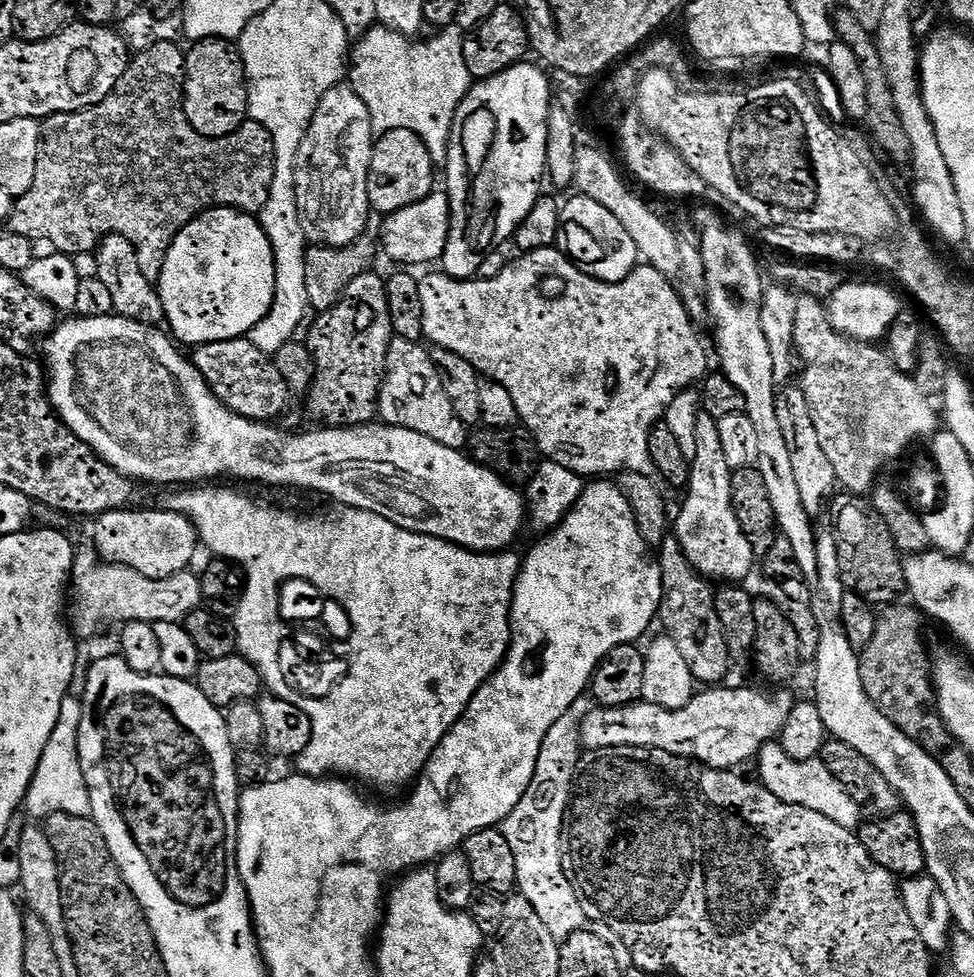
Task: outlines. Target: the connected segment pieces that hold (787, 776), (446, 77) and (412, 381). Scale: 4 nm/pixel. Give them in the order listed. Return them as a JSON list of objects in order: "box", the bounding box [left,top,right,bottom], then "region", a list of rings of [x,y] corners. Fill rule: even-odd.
[{"box":[756,741,864,831],"region":[[[769,741],[761,746],[756,756],[757,762],[760,774],[760,776],[758,775],[759,781],[780,801],[789,802],[790,805],[804,806],[820,814],[826,814],[826,818],[830,818],[831,821],[852,831],[861,827],[864,817],[862,817],[859,804],[824,765],[815,761],[797,761],[788,756],[782,745],[775,741]]]},{"box":[350,26,474,136],"region":[[[381,26],[371,27],[361,36],[364,37],[357,44],[355,41],[350,52],[350,80],[352,76],[352,84],[369,108],[367,111],[374,114],[375,119],[386,122],[389,129],[405,128],[418,135],[428,132],[428,128],[440,132],[440,136],[454,132],[456,111],[462,108],[474,87],[474,77],[459,38],[452,32],[444,32],[433,40],[422,40]]]},{"box":[378,346,468,448],"region":[[[414,346],[408,354],[407,364],[398,364],[392,370],[385,371],[380,385],[380,398],[378,401],[378,416],[383,423],[392,424],[395,428],[405,428],[406,430],[414,430],[418,434],[426,434],[426,438],[434,438],[434,442],[442,442],[442,446],[450,446],[451,448],[465,447],[468,442],[467,428],[464,420],[459,416],[457,405],[448,394],[445,385],[445,377],[442,375],[442,368],[439,368],[434,361],[430,360],[427,354],[420,348]],[[446,431],[453,431],[459,434],[452,439],[441,439],[441,435]]]}]

